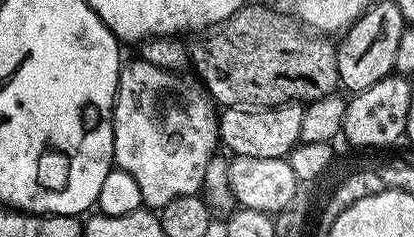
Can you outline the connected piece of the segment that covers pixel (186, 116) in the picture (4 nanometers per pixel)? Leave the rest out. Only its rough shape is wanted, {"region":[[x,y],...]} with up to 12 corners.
{"region":[[133,58],[114,163],[144,207],[195,195],[218,115],[187,74]]}

